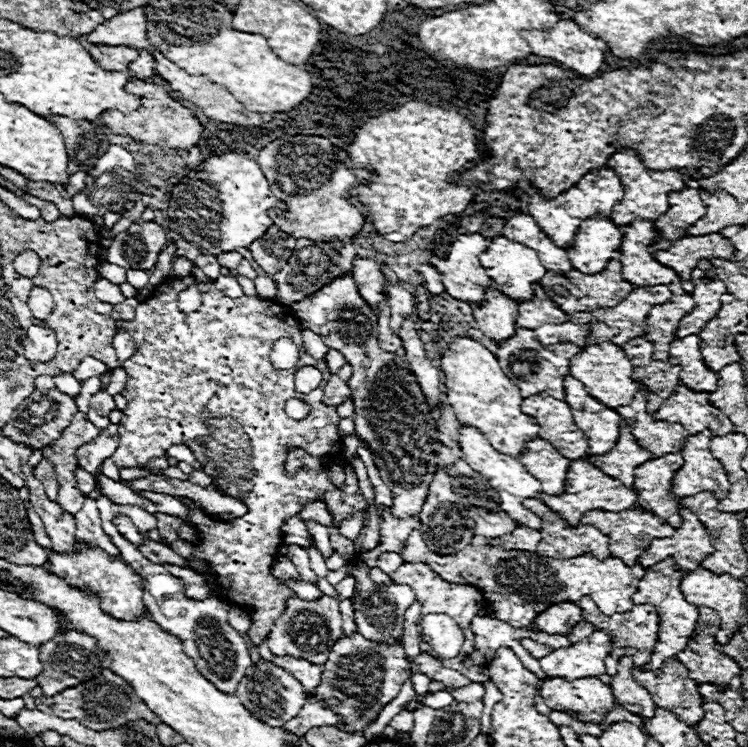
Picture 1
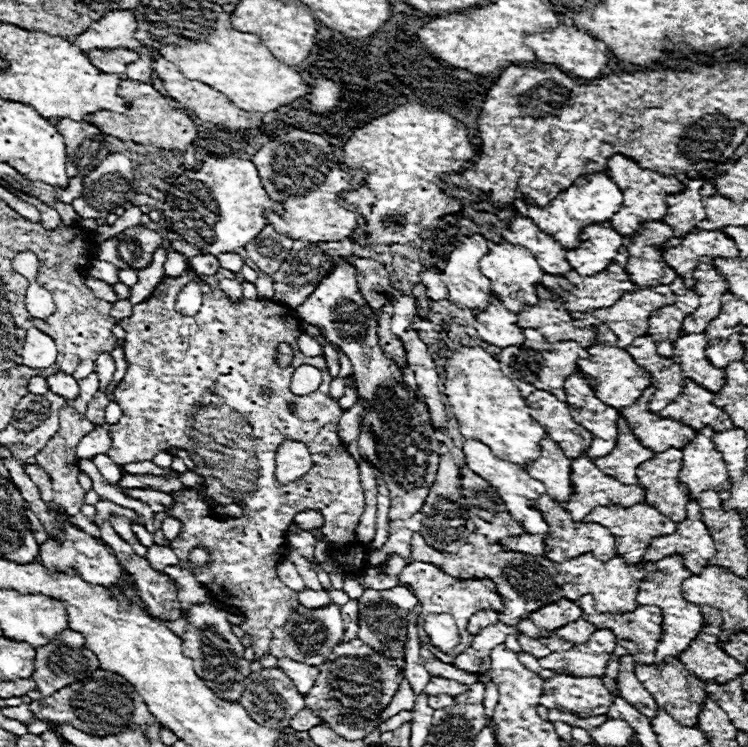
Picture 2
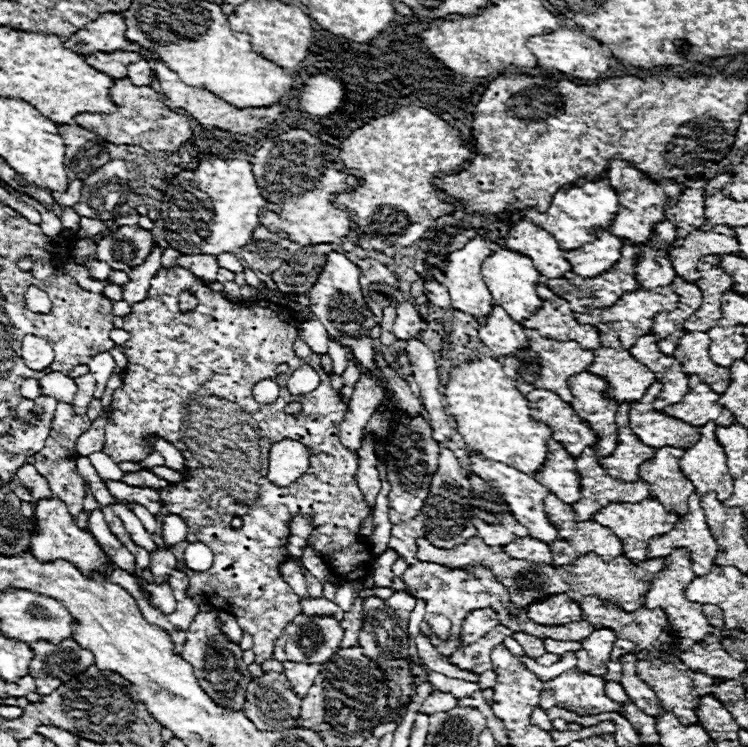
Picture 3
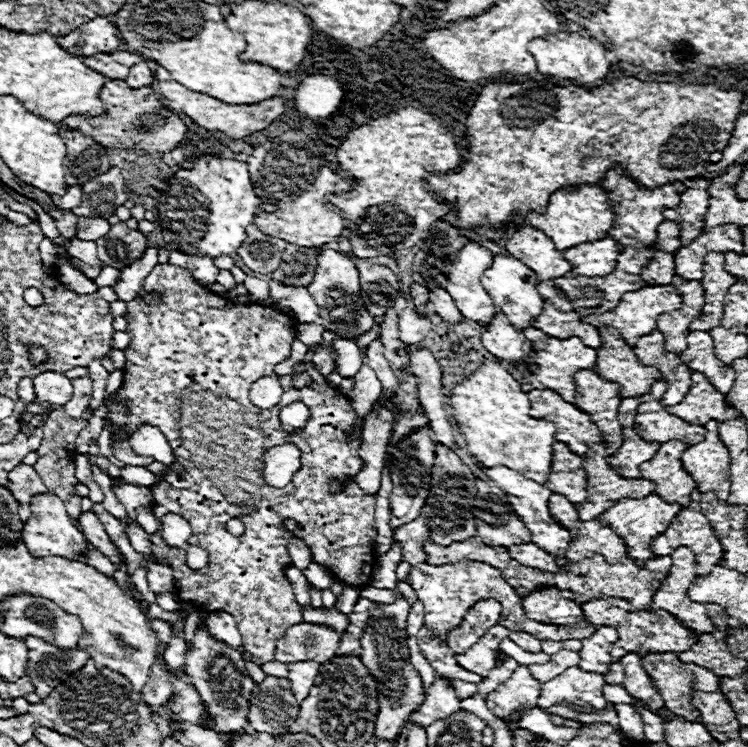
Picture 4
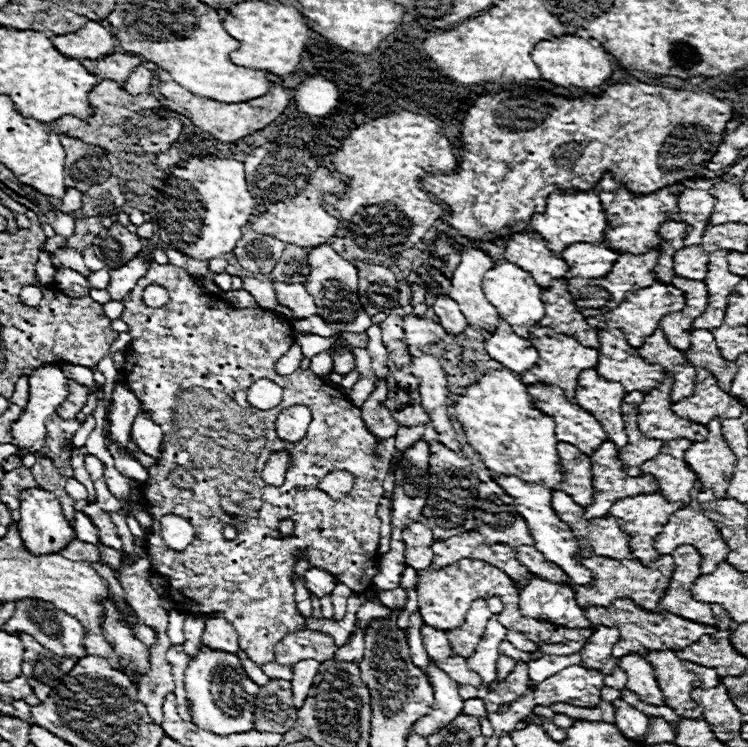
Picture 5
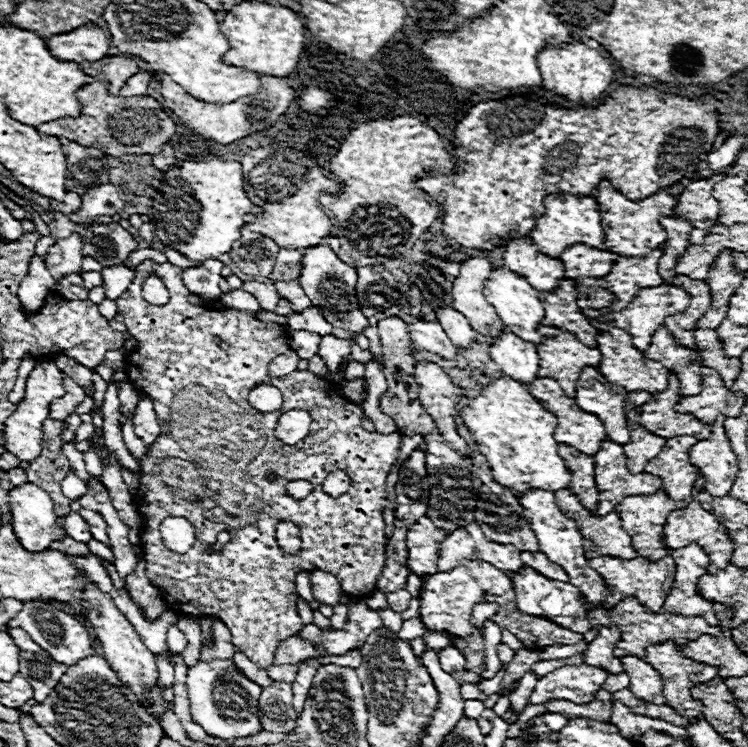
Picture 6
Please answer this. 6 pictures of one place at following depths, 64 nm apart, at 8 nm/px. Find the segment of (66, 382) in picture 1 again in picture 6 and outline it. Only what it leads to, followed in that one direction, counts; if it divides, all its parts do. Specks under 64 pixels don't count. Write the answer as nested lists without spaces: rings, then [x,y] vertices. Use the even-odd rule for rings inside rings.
[[[38,360],[34,370],[30,372],[26,380],[26,394],[24,400],[16,406],[16,412],[4,422],[4,436],[6,436],[6,448],[20,460],[34,460],[40,456],[42,450],[42,422],[50,416],[50,402],[54,398],[64,396],[62,386],[62,372],[56,368],[50,360]]]

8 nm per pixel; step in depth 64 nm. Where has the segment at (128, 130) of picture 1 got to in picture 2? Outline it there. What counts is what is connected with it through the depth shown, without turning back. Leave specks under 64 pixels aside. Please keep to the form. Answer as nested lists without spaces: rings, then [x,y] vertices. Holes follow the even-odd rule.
[[[124,80],[120,84],[120,94],[126,92],[128,96],[132,94],[132,108],[124,114],[118,112],[98,112],[92,118],[94,126],[98,126],[104,134],[110,134],[114,138],[120,140],[132,140],[144,146],[156,146],[156,148],[164,148],[164,150],[186,150],[198,130],[196,124],[192,122],[192,118],[188,114],[184,114],[182,110],[176,110],[172,106],[166,104],[166,98],[152,86],[152,84],[144,84],[144,82],[132,82],[132,80]]]

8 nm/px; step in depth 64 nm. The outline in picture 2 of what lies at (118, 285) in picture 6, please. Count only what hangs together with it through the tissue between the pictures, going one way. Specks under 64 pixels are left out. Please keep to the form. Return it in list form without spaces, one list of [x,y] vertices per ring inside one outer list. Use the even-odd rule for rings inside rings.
[[[158,248],[158,252],[154,252],[150,268],[138,270],[140,280],[138,280],[136,286],[132,286],[132,292],[130,292],[130,298],[128,298],[132,304],[144,302],[152,294],[152,290],[160,284],[160,280],[166,276],[166,272],[164,272],[166,256],[168,256],[168,252],[164,248]]]

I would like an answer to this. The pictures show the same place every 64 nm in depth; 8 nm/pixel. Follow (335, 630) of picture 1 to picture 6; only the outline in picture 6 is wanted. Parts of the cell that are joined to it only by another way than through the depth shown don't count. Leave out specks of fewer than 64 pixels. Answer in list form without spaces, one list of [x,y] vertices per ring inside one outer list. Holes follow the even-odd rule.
[[[290,636],[276,648],[274,664],[298,664],[308,658],[322,658],[316,646],[300,636]]]

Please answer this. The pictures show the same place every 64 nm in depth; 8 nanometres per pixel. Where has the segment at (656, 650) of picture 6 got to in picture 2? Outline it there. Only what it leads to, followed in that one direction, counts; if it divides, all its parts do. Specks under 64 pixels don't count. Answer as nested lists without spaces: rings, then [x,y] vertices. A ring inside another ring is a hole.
[[[668,658],[662,664],[650,664],[650,666],[636,664],[634,672],[636,672],[636,678],[644,684],[644,688],[648,688],[652,696],[656,696],[656,704],[660,704],[660,708],[664,708],[674,720],[678,720],[684,726],[696,724],[700,714],[700,704],[704,704],[704,698],[706,698],[706,692],[704,692],[706,682],[694,678],[678,658]]]

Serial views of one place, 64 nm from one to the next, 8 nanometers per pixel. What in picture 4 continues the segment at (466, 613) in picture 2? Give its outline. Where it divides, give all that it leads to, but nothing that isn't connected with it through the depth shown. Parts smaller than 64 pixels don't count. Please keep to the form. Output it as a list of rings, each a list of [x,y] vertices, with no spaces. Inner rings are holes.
[[[458,562],[458,564],[446,564],[446,566],[432,566],[432,564],[418,564],[418,568],[412,568],[406,582],[414,588],[418,600],[424,604],[426,616],[424,624],[434,630],[442,640],[448,638],[448,632],[458,628],[464,614],[478,602],[478,600],[488,600],[494,598],[502,604],[500,612],[500,624],[506,626],[508,630],[516,632],[528,632],[536,636],[538,640],[584,640],[588,638],[596,628],[588,624],[586,620],[580,624],[570,626],[554,626],[554,624],[540,624],[536,620],[526,618],[520,598],[516,592],[502,580],[500,572],[484,562]]]

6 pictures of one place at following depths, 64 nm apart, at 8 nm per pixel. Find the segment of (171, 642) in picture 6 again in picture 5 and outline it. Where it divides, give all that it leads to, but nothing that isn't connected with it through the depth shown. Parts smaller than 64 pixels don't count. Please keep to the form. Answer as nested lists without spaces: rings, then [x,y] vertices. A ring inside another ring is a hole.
[[[172,610],[172,612],[168,612],[168,616],[170,616],[170,622],[168,622],[168,636],[170,636],[170,642],[172,642],[172,644],[184,644],[182,624],[184,624],[186,614],[184,614],[184,612],[178,612],[178,610]]]

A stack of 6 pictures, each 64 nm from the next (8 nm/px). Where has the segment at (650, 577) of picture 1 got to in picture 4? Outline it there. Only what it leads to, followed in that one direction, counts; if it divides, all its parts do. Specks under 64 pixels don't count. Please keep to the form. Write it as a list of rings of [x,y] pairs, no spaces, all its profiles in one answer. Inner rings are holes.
[[[676,548],[676,552],[672,552],[672,566],[670,566],[670,570],[668,570],[668,576],[660,582],[660,588],[658,588],[658,590],[654,592],[654,596],[652,596],[652,610],[654,610],[654,606],[656,606],[656,610],[662,608],[662,610],[670,612],[672,616],[676,616],[676,620],[678,620],[680,624],[684,624],[684,626],[686,626],[688,630],[692,630],[694,634],[702,636],[704,632],[714,632],[716,628],[714,628],[712,620],[708,618],[704,604],[696,604],[696,602],[692,602],[692,600],[686,596],[688,586],[694,582],[694,578],[696,578],[696,556],[694,556],[694,552],[692,552],[690,548]]]

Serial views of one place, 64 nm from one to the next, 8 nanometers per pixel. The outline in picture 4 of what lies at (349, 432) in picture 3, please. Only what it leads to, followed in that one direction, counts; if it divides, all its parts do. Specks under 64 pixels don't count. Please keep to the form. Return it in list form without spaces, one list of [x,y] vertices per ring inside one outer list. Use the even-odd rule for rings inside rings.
[[[364,364],[362,370],[354,376],[354,388],[350,392],[346,392],[346,398],[358,416],[358,420],[356,420],[358,430],[362,430],[366,414],[372,410],[372,406],[380,398],[380,394],[382,394],[380,380],[376,378],[374,370],[370,370]]]

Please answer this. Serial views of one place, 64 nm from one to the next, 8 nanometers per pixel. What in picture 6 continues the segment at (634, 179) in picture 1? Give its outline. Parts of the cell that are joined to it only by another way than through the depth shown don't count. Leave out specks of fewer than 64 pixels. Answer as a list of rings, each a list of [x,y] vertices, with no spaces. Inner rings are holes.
[[[602,180],[594,192],[596,202],[600,204],[600,216],[604,218],[604,246],[606,250],[620,256],[646,256],[648,252],[660,248],[666,242],[666,232],[662,230],[658,216],[672,216],[676,208],[676,198],[666,190],[658,190],[656,194],[644,200],[628,200],[622,192],[612,188],[608,180]]]

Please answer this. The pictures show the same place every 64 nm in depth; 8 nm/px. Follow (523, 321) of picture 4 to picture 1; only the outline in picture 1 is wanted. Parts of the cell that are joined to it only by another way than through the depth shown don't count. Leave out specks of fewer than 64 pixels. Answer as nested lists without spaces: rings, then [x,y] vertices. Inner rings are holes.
[[[496,236],[490,240],[486,252],[480,254],[480,264],[486,268],[486,274],[492,278],[492,282],[514,300],[530,298],[534,294],[532,284],[540,282],[540,278],[546,274],[546,268],[540,264],[536,252],[532,252],[530,248],[526,248],[518,242],[512,242],[504,236]]]

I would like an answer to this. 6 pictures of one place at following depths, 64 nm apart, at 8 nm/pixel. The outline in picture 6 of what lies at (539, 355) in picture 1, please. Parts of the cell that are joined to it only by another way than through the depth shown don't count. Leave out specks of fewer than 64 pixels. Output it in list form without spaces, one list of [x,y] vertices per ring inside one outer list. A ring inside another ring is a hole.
[[[540,324],[536,332],[544,336],[544,342],[536,346],[540,354],[540,368],[536,376],[554,378],[564,394],[574,398],[580,370],[586,366],[598,366],[602,360],[598,348],[574,348],[574,344],[580,344],[576,336],[558,328]]]

